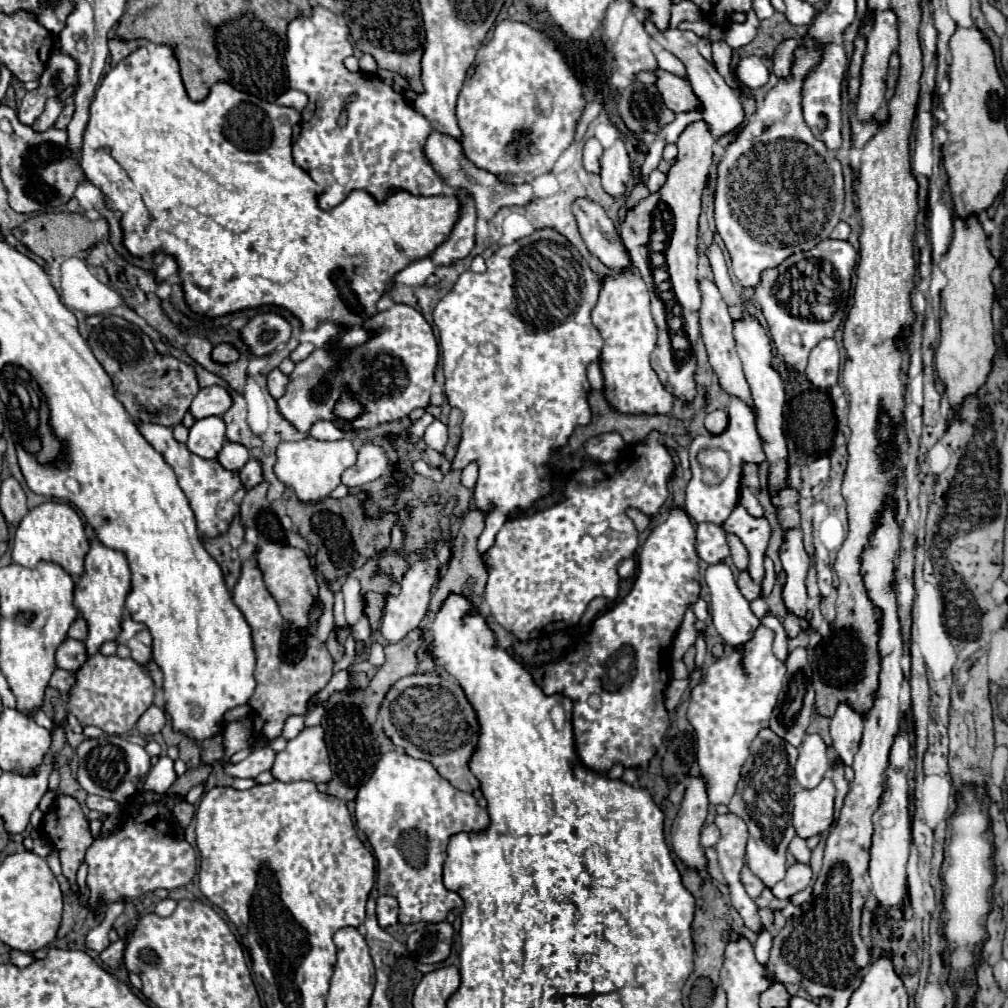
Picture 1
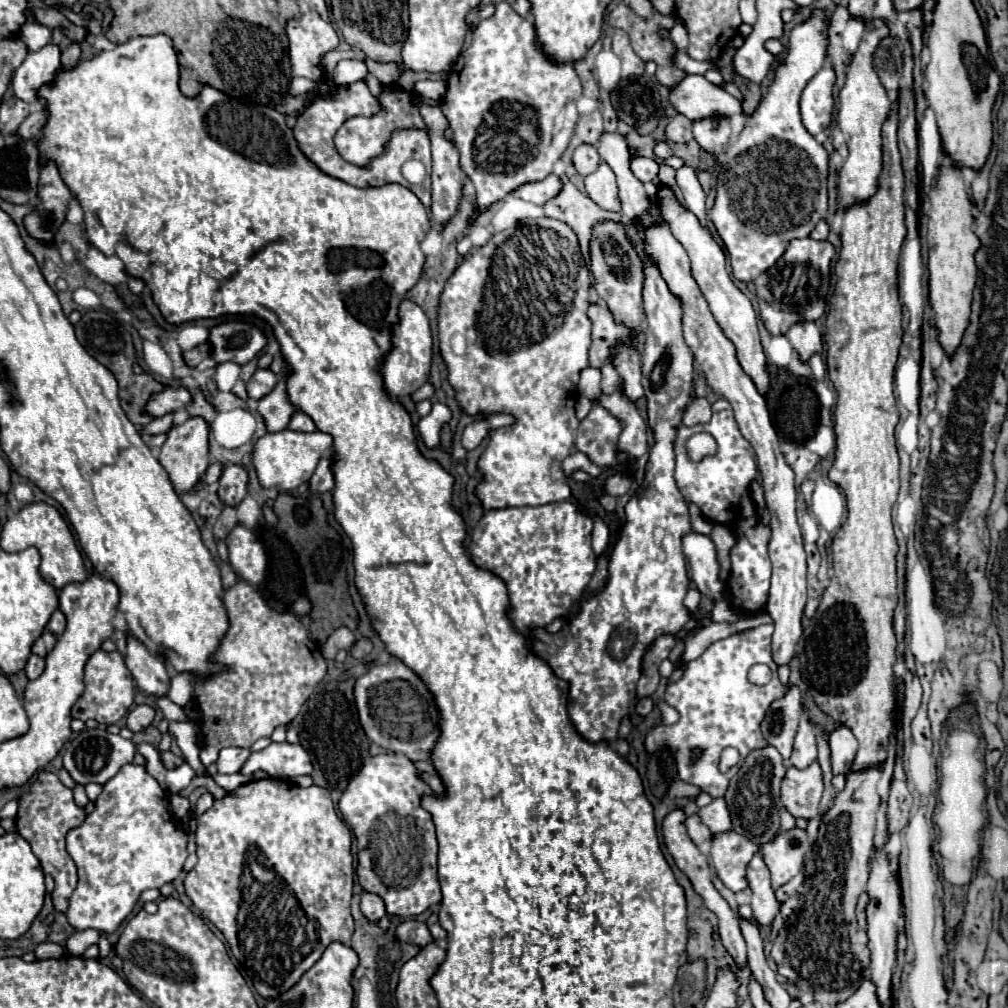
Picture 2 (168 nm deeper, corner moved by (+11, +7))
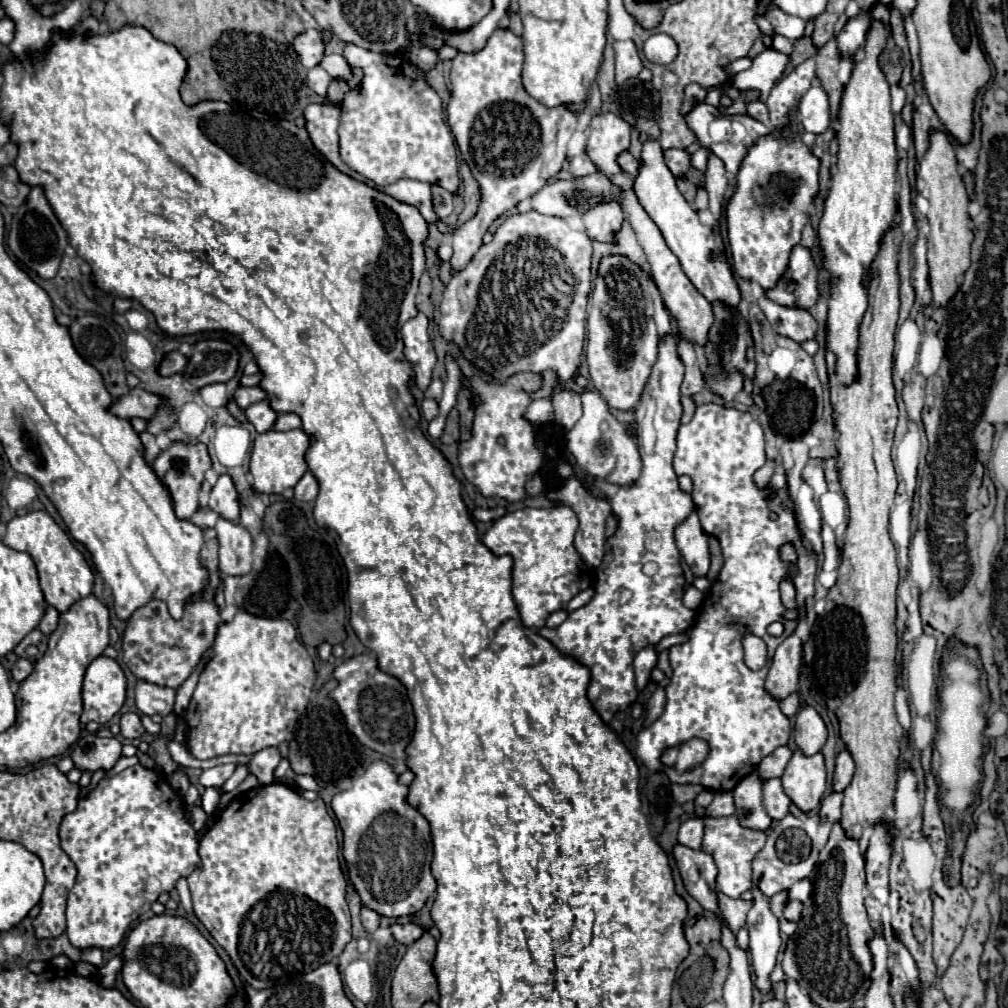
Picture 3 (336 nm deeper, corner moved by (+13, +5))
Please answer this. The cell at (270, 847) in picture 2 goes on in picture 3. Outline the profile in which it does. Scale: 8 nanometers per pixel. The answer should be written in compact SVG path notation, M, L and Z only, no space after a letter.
M279 782L239 794L199 840L199 858L201 866L187 876L193 912L229 954L239 976L255 990L283 984L325 962L335 962L351 940L337 828L321 798L309 802Z

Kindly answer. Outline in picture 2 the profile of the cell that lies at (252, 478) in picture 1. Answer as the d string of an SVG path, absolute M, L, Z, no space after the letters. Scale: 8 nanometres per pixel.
M227 464L219 478L217 494L225 506L237 506L247 496L247 472L241 466Z

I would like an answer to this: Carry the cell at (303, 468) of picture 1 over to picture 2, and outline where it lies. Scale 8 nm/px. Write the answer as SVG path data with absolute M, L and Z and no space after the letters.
M279 430L267 432L255 442L253 448L253 464L257 470L259 484L263 488L277 488L277 490L295 490L299 484L307 482L319 462L319 458L331 450L333 440L329 434L323 432L293 432L293 430Z

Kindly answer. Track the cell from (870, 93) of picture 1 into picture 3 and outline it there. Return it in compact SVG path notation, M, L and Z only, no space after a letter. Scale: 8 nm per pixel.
M873 20L869 32L865 36L865 46L861 48L861 58L855 62L851 80L847 82L841 98L839 108L839 122L841 132L837 132L839 152L837 152L837 172L831 178L831 192L825 200L823 216L819 222L819 242L825 256L825 268L829 274L837 276L837 286L829 294L829 346L837 356L835 364L835 378L841 384L851 384L857 374L857 328L861 316L867 308L867 270L879 250L879 238L883 232L895 224L895 204L897 204L897 152L895 152L895 136L893 136L893 112L891 112L891 98L889 98L889 84L879 70L877 58L885 48L887 30L879 20Z

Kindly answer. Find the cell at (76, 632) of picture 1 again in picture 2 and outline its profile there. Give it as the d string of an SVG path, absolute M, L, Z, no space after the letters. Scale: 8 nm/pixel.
M55 610L55 612L51 614L51 618L49 618L49 622L47 622L47 630L49 630L51 634L55 634L55 636L63 634L63 630L65 630L65 616L63 616L61 610Z

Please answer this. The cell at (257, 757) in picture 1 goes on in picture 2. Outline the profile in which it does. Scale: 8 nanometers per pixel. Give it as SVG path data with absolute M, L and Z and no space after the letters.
M223 748L219 752L219 760L217 760L217 772L219 774L235 774L241 770L241 766L245 764L245 760L249 758L249 750L245 748Z

